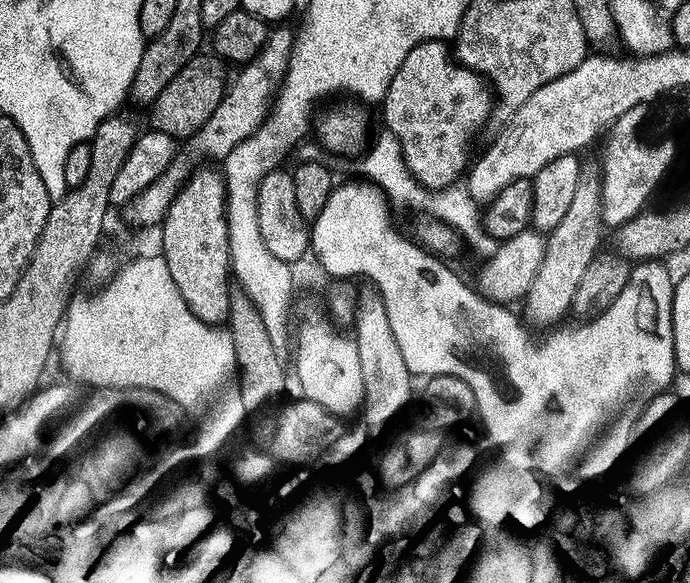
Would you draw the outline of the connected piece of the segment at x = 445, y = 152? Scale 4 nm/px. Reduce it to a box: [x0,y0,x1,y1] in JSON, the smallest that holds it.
[382,40,494,190]

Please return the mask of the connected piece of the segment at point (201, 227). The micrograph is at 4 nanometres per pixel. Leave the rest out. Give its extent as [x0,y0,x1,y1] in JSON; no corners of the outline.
[160,166,232,325]

